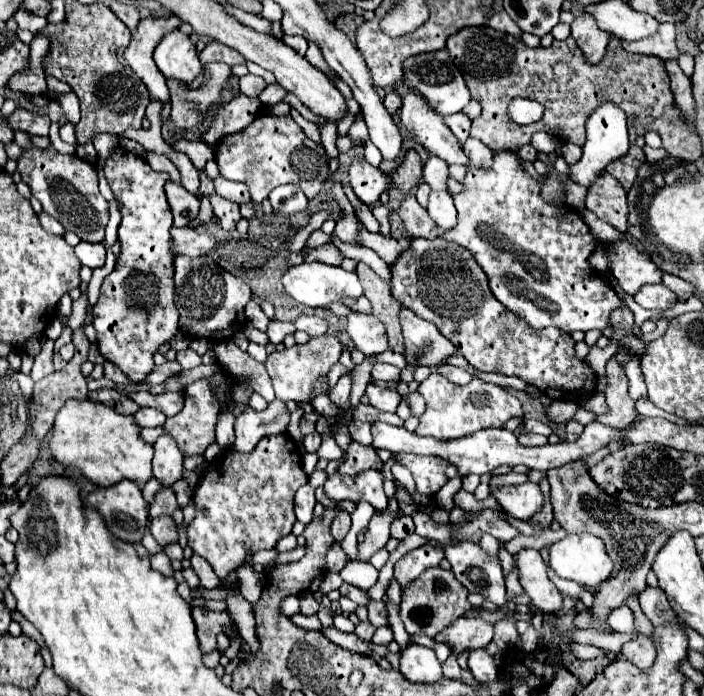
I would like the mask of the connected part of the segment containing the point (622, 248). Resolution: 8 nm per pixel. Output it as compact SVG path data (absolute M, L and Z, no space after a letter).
M619 240L605 246L609 252L609 270L627 294L635 294L645 284L661 284L663 272L629 240Z

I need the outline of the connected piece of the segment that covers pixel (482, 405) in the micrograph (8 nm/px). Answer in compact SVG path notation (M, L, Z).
M431 374L421 382L419 394L425 398L427 408L419 418L417 434L433 436L439 440L461 438L483 428L501 428L509 418L521 418L521 402L507 390L497 384L487 384L479 378L473 378L467 386L455 386L441 374Z

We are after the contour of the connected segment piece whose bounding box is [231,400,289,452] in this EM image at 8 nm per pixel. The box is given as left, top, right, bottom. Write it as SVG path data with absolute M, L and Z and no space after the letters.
M275 400L263 412L255 412L247 406L243 414L237 416L235 420L235 442L231 444L231 450L251 452L265 434L285 432L287 424L289 424L289 412L285 402L281 400Z

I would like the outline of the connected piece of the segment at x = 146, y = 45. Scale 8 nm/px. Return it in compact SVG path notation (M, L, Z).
M177 16L169 18L143 18L133 32L131 44L127 46L123 58L129 62L129 66L137 72L137 76L149 86L151 98L161 100L163 104L169 102L169 88L165 84L165 76L159 72L159 68L153 64L153 50L161 42L161 38L167 32L177 30L181 20Z

